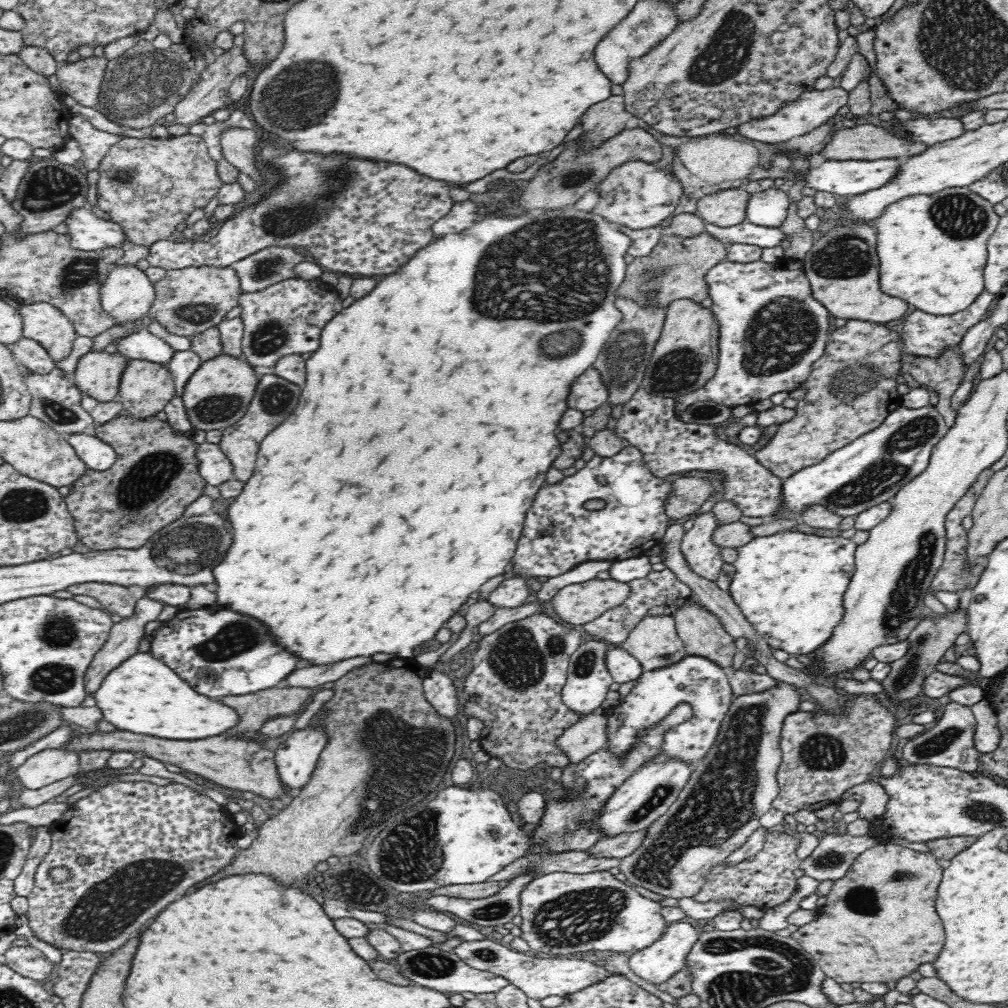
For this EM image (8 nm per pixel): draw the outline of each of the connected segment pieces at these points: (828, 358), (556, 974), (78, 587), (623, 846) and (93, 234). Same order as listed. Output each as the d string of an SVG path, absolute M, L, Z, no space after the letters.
M847 320L843 327L833 328L824 354L812 364L812 372L802 386L806 390L806 396L798 400L798 406L794 408L794 418L778 426L770 442L753 455L756 460L774 476L787 479L802 468L822 463L832 452L879 428L890 413L903 406L899 392L900 363L902 354L907 355L903 345L901 335L881 323Z
M488 938L484 940L474 940L474 942L462 942L453 948L453 951L468 966L478 970L493 972L503 976L512 985L522 989L527 997L534 1000L543 1000L548 996L560 996L566 998L580 988L598 984L610 976L610 972L604 966L593 963L593 959L580 958L578 956L551 956L544 959L532 957L519 951L511 949L508 945L500 942L492 942Z
M84 582L65 588L73 595L92 596L100 602L102 608L122 618L132 618L137 599L128 591L128 587L119 584Z
M644 828L644 830L636 830L636 832L622 832L616 836L602 836L587 852L598 858L622 860L625 856L631 855L644 842L646 831L647 828Z
M89 206L84 208L72 208L68 218L64 220L68 227L68 238L72 247L81 251L101 251L104 248L120 248L120 242L126 242L126 233L118 223L99 218L92 213Z

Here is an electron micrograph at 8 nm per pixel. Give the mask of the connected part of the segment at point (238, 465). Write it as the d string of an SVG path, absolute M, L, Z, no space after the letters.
M264 374L256 388L256 394L248 406L245 416L231 427L225 428L220 442L220 451L230 459L234 478L246 482L254 474L256 454L264 436L280 426L300 400L300 388L275 374Z

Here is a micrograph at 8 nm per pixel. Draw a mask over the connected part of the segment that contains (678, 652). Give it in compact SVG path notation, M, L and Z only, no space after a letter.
M674 616L642 618L620 647L634 656L646 672L667 668L686 656L684 643L676 630Z

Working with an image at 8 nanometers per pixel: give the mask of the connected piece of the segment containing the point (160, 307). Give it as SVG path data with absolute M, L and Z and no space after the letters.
M188 266L169 270L164 278L153 285L156 298L147 316L156 320L170 334L188 338L216 327L227 312L239 305L242 294L239 276L231 266Z

